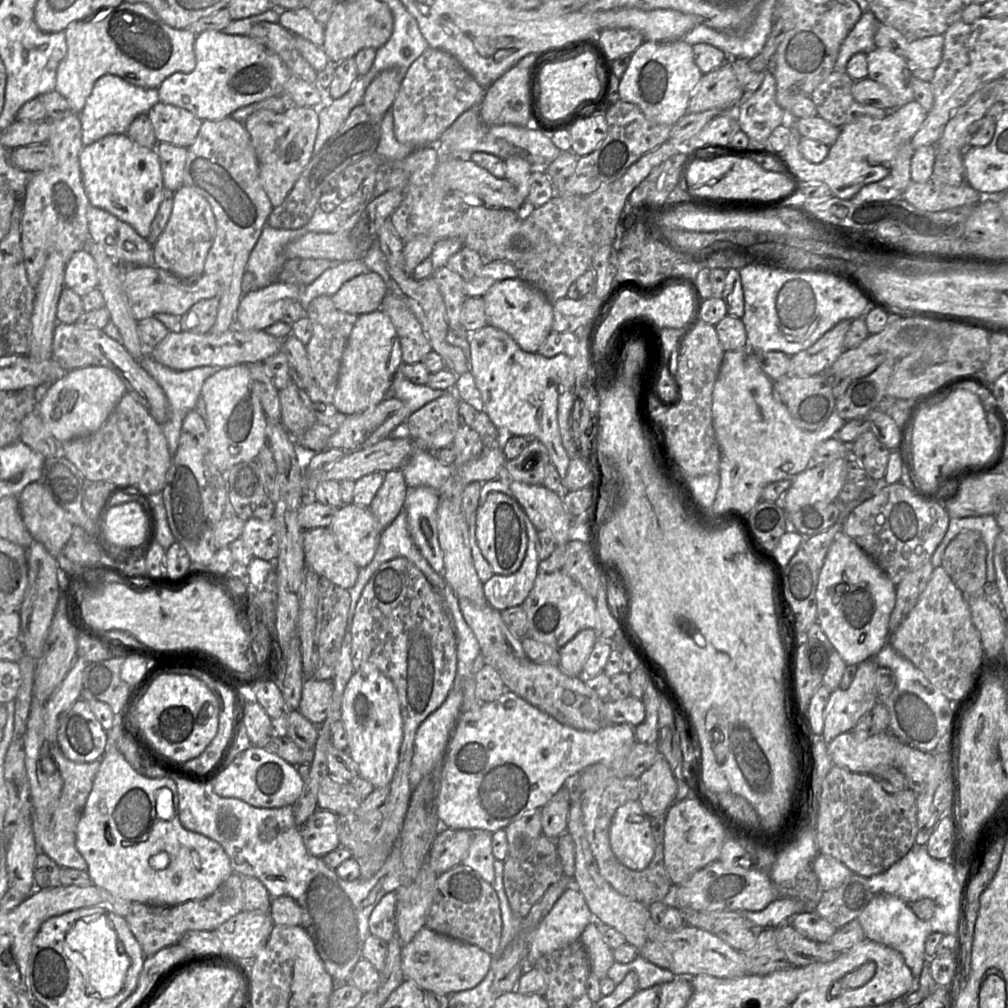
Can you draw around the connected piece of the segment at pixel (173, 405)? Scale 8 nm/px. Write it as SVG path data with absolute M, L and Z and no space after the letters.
M144 355L140 360L140 364L159 384L168 400L169 419L166 423L161 425L161 428L167 441L169 453L173 458L178 448L183 420L187 413L196 409L206 422L206 406L201 396L201 389L204 381L219 369L225 367L201 366L189 370L177 371L158 363L150 355Z

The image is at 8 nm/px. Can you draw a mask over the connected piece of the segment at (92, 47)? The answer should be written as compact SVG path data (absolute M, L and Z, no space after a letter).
M126 1L113 9L104 9L102 17L98 20L83 19L71 22L65 29L67 54L57 68L55 91L64 96L74 112L79 114L95 82L106 74L116 75L135 86L158 88L173 73L190 73L194 70L196 35L189 28L176 29L167 25L147 4Z

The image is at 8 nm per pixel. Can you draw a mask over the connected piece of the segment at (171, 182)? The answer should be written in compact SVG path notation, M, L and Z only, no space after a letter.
M159 142L156 146L159 156L163 185L173 192L184 185L184 168L188 156L188 148Z

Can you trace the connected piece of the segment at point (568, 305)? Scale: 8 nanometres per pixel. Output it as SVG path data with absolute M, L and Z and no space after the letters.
M593 289L578 300L564 297L553 302L552 331L559 333L583 331L599 303L600 299L593 294Z

